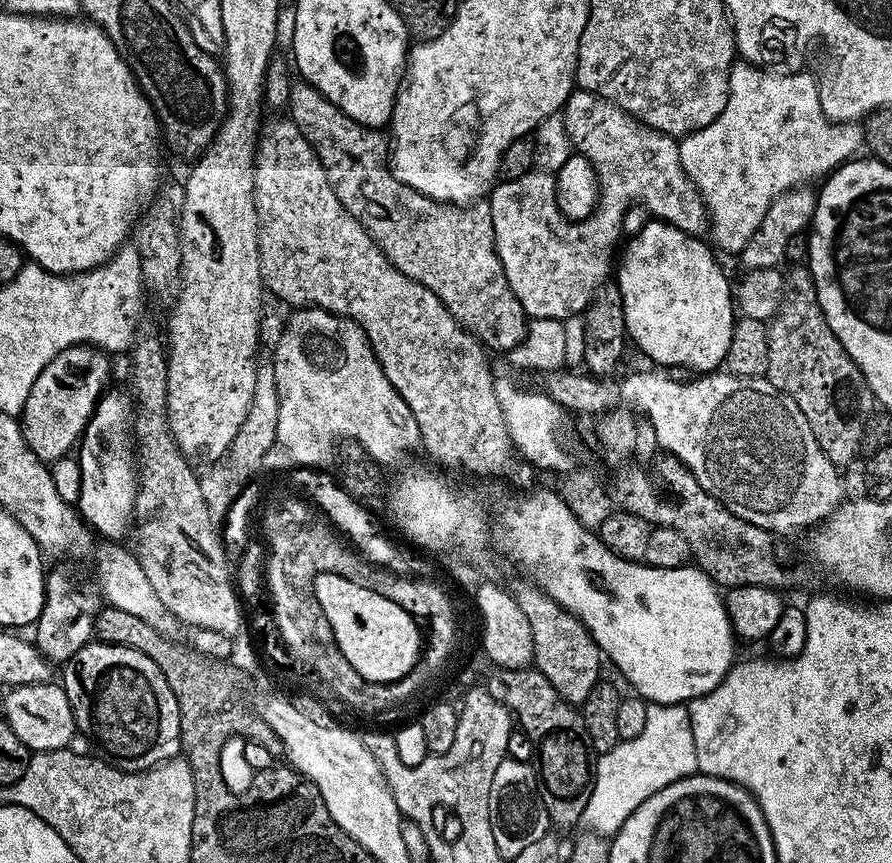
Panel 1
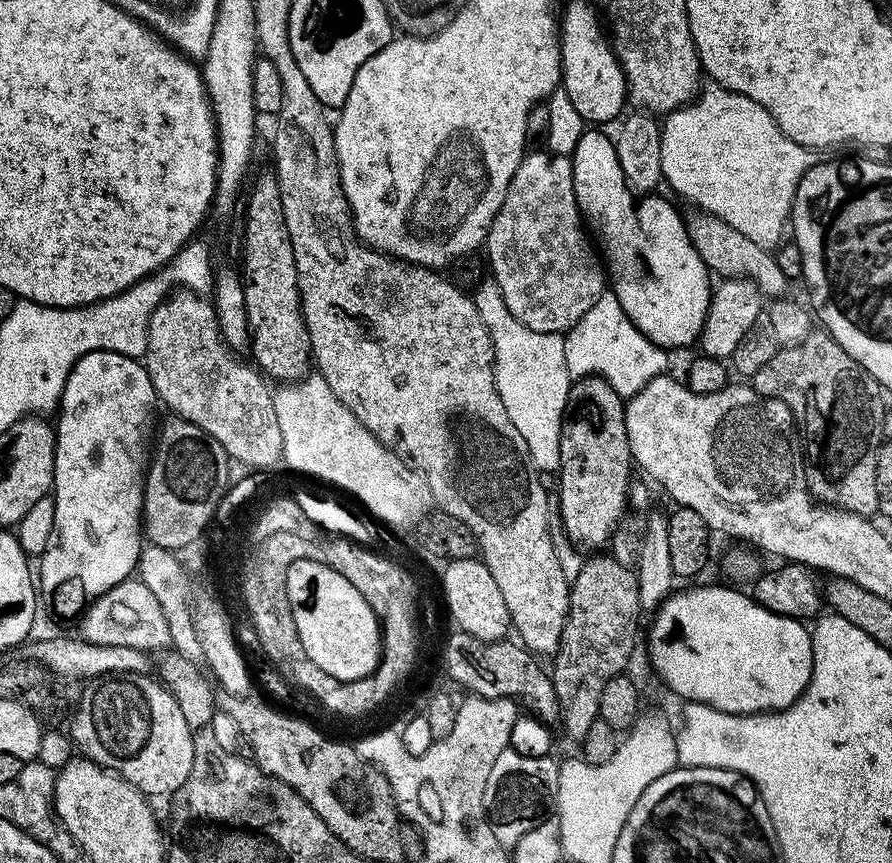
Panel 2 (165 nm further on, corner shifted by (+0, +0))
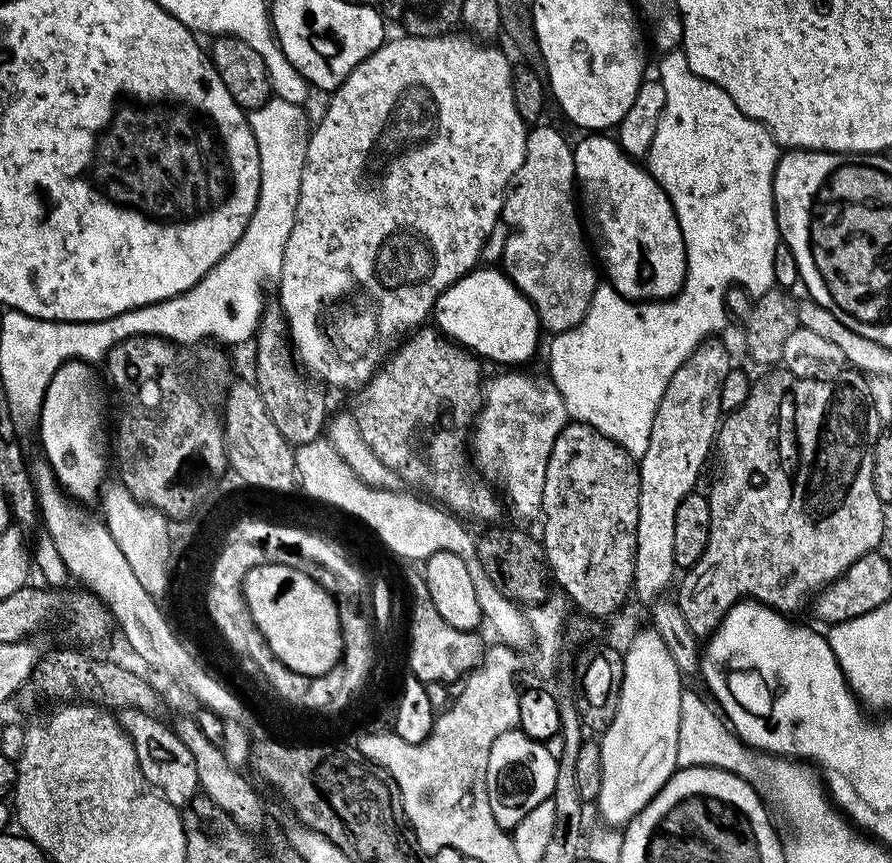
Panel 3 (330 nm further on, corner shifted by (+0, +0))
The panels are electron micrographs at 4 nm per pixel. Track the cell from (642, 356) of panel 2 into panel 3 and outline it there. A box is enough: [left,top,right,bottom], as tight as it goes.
[547,50,782,458]

